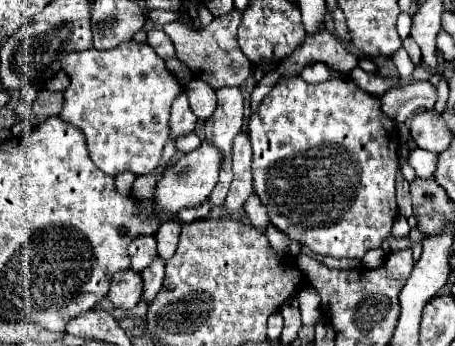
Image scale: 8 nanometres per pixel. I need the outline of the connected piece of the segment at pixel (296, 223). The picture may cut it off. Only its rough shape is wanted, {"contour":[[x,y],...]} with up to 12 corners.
{"contour":[[352,77],[280,79],[254,191],[300,245],[362,259],[396,217],[396,123]]}

